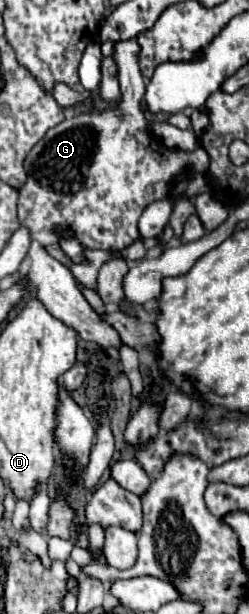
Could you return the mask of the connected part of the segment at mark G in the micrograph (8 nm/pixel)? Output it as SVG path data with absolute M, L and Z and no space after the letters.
M126 40L116 42L114 60L118 64L118 80L122 88L120 102L106 110L88 110L70 120L64 120L50 128L46 136L28 152L26 182L18 188L18 220L20 226L30 234L40 230L54 232L56 228L76 238L84 248L90 250L124 250L140 238L138 218L156 200L164 200L172 192L174 176L184 172L206 172L208 154L204 148L182 152L162 146L160 138L154 138L148 128L144 114L146 84L138 66L138 42Z

